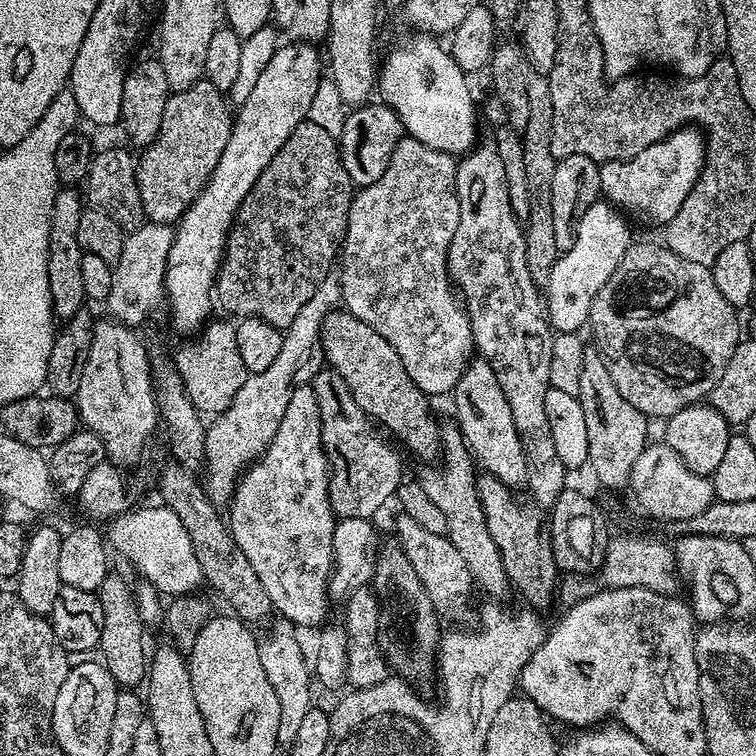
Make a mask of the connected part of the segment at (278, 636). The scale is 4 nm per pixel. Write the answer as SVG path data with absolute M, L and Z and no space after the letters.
M284 618L277 619L277 624L273 626L272 633L268 637L259 641L260 657L262 658L262 670L266 670L266 678L270 678L270 686L274 686L274 694L278 697L278 745L290 746L294 742L294 734L298 732L302 718L314 706L312 700L312 688L308 685L310 680L310 660L304 657L304 648L300 645L300 640L296 637L297 629Z

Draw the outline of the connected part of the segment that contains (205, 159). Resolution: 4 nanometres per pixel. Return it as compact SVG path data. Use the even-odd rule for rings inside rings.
M206 79L169 95L166 110L162 113L162 130L158 130L158 138L154 138L154 142L139 153L136 166L142 210L151 223L175 225L184 211L196 201L196 195L203 190L212 171L218 166L218 158L222 158L222 150L226 150L226 142L232 133L234 116L231 111L228 113L228 108L230 104L225 93L219 92Z

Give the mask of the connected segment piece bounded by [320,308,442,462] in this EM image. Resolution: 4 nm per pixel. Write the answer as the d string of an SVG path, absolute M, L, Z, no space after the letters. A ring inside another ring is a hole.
M336 308L324 319L320 339L327 365L342 375L366 416L384 424L420 459L430 462L441 455L442 432L430 416L429 399L406 374L398 352L386 338L351 312Z

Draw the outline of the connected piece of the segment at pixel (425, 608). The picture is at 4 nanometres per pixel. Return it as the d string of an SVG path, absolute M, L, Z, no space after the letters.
M399 546L379 549L376 570L372 573L370 587L386 609L380 613L380 650L388 661L389 669L399 679L407 680L413 686L430 683L432 675L435 677L438 672L438 649L442 639L440 620L436 617L438 608L428 597L428 591L422 586L418 574L414 572L414 566L408 561L408 555L403 549Z

